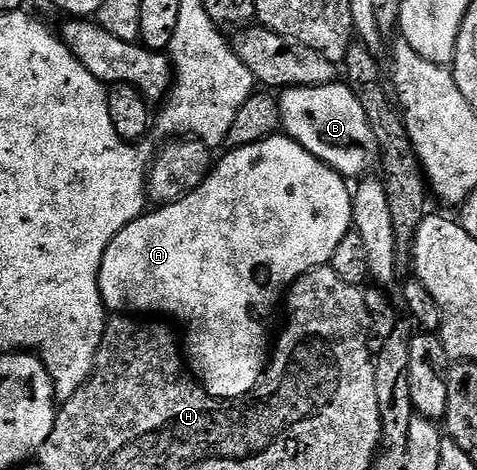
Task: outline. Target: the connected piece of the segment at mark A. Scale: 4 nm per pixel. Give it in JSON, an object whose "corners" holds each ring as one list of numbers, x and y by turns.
{"corners":[[277,134,262,142,254,142,250,146,225,151,224,154,221,160,219,157,213,163,212,171,194,191,187,192,183,198,175,200,172,204,145,211,144,215,131,220,112,239,110,246,106,246,106,254,102,258,100,267,100,297,105,309,112,314,155,314,169,321,177,320,184,327,182,344,186,349,186,363,192,375,195,376,196,383,201,384,216,400,238,400,256,389,268,366,270,359,268,319,275,314,279,304,281,307,288,289,299,276,315,268,331,265,334,249,338,246,338,242,342,242,342,238,346,238,346,234,352,228,352,192,349,181,335,168,323,164,314,154,307,152,298,141,292,140,287,134]]}

